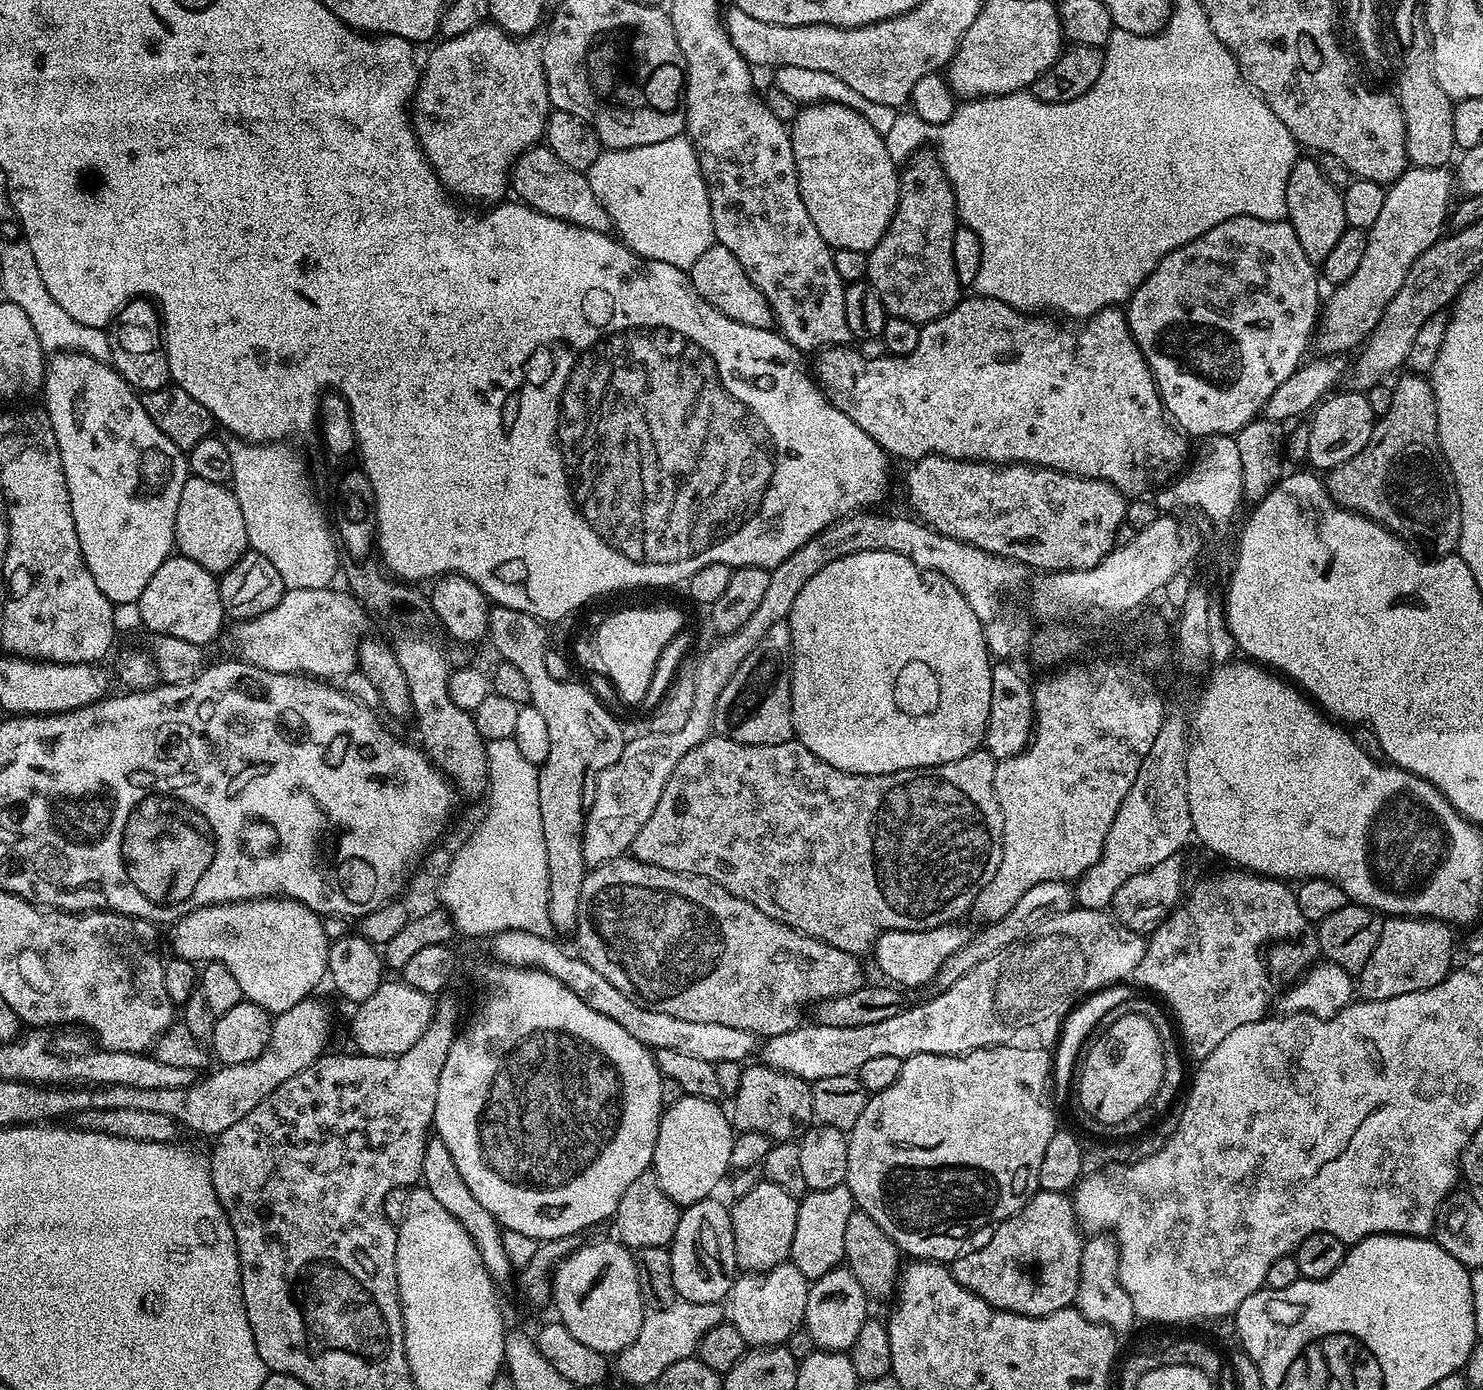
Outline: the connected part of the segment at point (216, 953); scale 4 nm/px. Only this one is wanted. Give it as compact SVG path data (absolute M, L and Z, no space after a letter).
M284 897L212 904L175 921L171 929L173 953L181 960L195 964L222 963L237 979L249 1003L262 1006L271 1015L277 1016L307 999L313 993L311 991L327 977L330 936L327 936L322 923L319 913Z

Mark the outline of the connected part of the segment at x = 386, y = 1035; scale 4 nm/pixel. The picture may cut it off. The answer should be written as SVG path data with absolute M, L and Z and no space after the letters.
M389 979L378 986L366 1002L362 1002L355 1009L352 1016L352 1040L356 1043L355 1051L365 1056L397 1056L418 1038L430 1026L434 1011L433 997L422 990L414 990L414 986L401 982L399 979Z

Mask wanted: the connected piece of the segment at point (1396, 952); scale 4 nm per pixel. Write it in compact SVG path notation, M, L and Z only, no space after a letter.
M1414 916L1385 919L1382 934L1378 934L1378 946L1374 946L1374 954L1370 954L1366 966L1362 966L1358 974L1359 995L1366 1000L1385 1000L1438 986L1454 967L1452 951L1456 940L1451 931L1453 929L1443 920Z

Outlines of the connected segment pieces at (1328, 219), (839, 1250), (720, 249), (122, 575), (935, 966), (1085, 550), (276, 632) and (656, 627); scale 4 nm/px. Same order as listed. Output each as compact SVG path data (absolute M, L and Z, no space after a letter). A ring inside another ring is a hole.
M1297 159L1296 165L1290 170L1290 178L1286 182L1286 210L1286 219L1294 234L1298 234L1298 242L1306 258L1310 258L1312 264L1323 265L1326 254L1334 250L1334 245L1338 243L1338 238L1342 238L1348 223L1341 189L1331 184L1315 159Z
M847 1183L834 1186L830 1190L809 1190L798 1200L798 1222L794 1226L794 1242L790 1263L798 1266L810 1282L822 1278L830 1270L845 1263L846 1222L854 1211L852 1191Z
M713 242L706 254L702 254L698 262L694 262L690 270L690 279L697 294L706 302L710 302L714 310L726 314L726 318L755 328L773 327L772 307L766 302L762 290L758 290L758 286L750 282L746 270L742 270L742 262L738 262L738 258L734 258L734 254L726 250L726 246Z
M79 354L53 355L46 364L43 396L43 407L58 442L70 494L70 510L74 514L74 530L78 530L78 542L86 566L94 582L98 582L98 590L106 594L111 604L135 605L142 590L146 590L146 582L154 578L154 570L173 555L178 502L182 499L182 486L186 486L190 475L188 457L170 442L170 438L166 438L166 434L162 434L162 430L158 430L158 426L154 426L154 422L150 422L150 414L146 414L137 389L130 387L111 363ZM144 459L161 464L160 476L164 481L157 492L136 496Z
M953 922L921 932L906 930L881 932L872 946L871 959L876 959L881 974L885 976L881 977L901 989L920 988L923 984L931 985L936 979L938 970L942 970L942 962L946 962L946 958L950 958L954 950L962 950L962 946L966 946L970 932L967 932L962 925L963 923Z
M923 456L909 468L912 469L909 470L908 477L904 480L904 488L908 491L908 504L913 508L911 511L929 528L941 532L944 536L961 540L963 544L972 544L983 552L989 552L995 556L1005 556L1008 560L1014 560L1018 564L1027 564L1033 569L1044 568L1040 570L1045 573L1077 572L1098 566L1098 562L1102 562L1111 554L1113 548L1117 547L1116 531L1118 526L1125 523L1126 520L1126 508L1123 503L1119 504L1116 500L1100 500L1101 481L1087 480L1085 476L1069 476L1067 472L1055 472L1053 468L1038 468L1030 464L997 466L974 460L952 460L949 456Z
M331 587L326 588L311 588L310 590L298 590L297 588L289 588L284 593L284 597L278 602L278 606L274 606L274 610L268 610L266 614L260 614L258 618L253 620L241 620L233 623L232 627L232 644L237 648L239 659L243 660L246 664L253 664L262 670L270 670L271 672L286 672L289 674L307 674L312 678L319 678L325 682L335 681L337 678L349 676L351 672L357 671L358 668L358 649L361 647L362 639L360 635L364 632L364 619L366 613L364 607L359 604L347 591L332 592Z
M624 608L606 617L600 629L595 629L599 657L605 667L603 675L608 677L621 701L643 705L646 690L650 690L654 678L654 666L658 666L666 642L670 642L670 638L684 627L684 616L676 608Z

